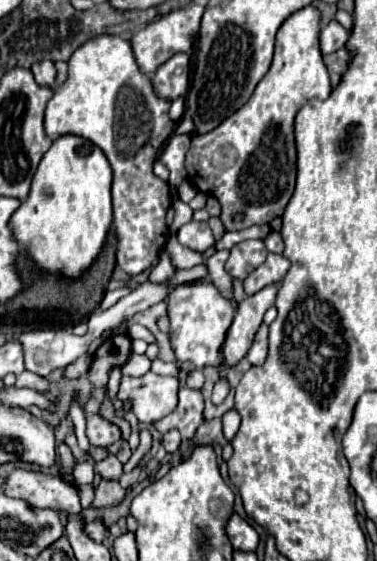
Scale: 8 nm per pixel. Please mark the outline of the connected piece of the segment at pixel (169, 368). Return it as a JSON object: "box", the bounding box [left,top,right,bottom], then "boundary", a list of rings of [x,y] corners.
{"box":[152,359,180,375],"boundary":[[[156,359],[156,361],[152,363],[152,371],[158,373],[158,375],[178,375],[180,367],[178,367],[176,361],[174,361],[174,363],[162,363],[160,359]]]}

